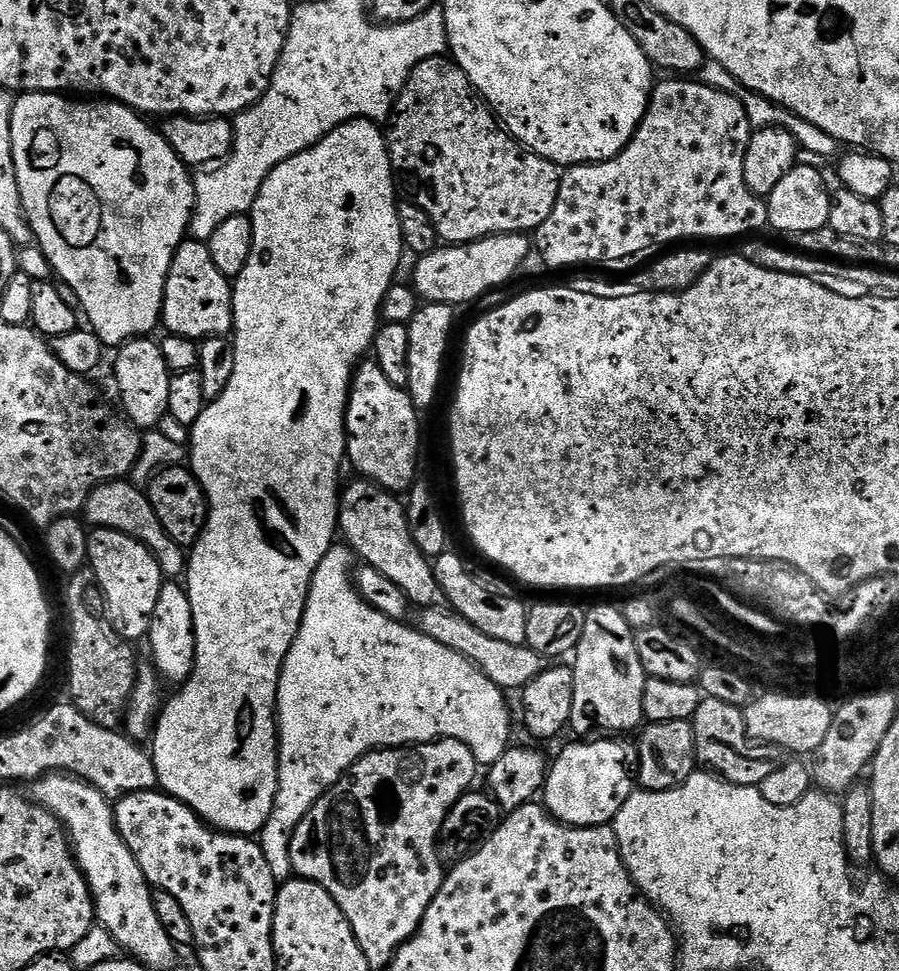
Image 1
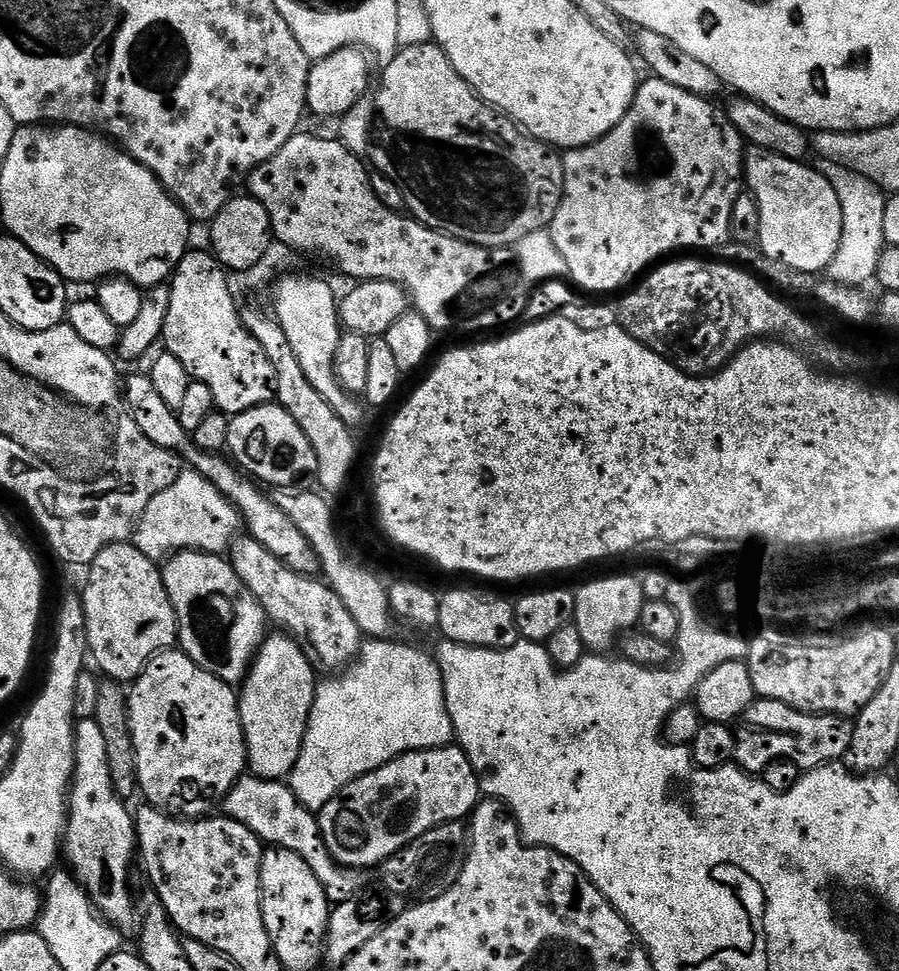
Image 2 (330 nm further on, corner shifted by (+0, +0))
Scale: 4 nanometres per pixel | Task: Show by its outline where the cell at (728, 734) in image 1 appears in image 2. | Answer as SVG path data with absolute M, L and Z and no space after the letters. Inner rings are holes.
M758 698L735 721L734 731L735 763L749 774L760 774L775 760L791 760L802 770L843 761L850 750L850 738L854 738L854 723L846 716L813 716L811 712L799 712L786 706L786 702Z

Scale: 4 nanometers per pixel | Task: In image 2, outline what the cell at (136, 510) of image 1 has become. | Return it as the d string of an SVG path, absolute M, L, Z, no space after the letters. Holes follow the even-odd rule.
M173 552L163 561L162 571L166 594L176 615L179 651L185 652L195 664L202 666L202 670L214 674L214 678L233 686L243 685L252 666L252 658L266 635L266 617L258 598L250 594L242 578L238 578L238 574L232 569L231 559L214 552Z

